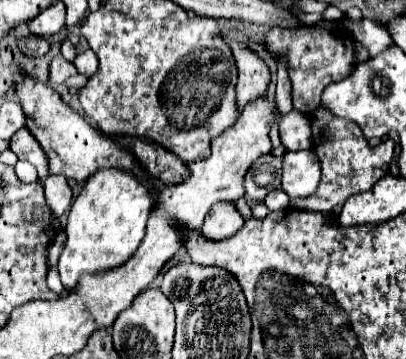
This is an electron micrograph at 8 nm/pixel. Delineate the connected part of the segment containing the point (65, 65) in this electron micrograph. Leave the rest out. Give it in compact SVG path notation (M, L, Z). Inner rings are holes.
M63 56L53 58L53 62L49 64L49 84L63 84L69 76L73 76L77 70L73 66L73 62L67 62Z

